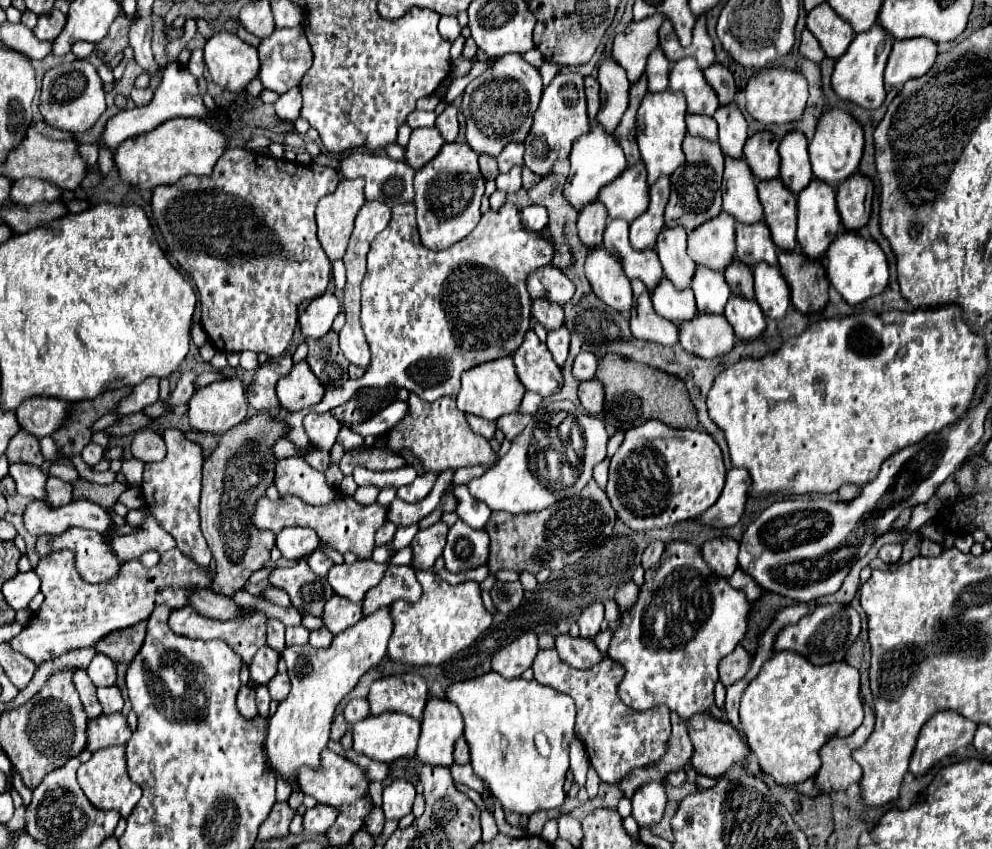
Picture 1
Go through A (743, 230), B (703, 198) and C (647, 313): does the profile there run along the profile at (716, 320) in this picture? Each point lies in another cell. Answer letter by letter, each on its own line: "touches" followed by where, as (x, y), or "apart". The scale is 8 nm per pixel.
A: apart
B: apart
C: touches (678, 332)

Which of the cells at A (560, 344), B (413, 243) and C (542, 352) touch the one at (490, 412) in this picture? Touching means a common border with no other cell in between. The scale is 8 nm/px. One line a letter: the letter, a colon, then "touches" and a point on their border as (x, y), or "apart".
A: apart
B: touches (475, 367)
C: touches (517, 374)

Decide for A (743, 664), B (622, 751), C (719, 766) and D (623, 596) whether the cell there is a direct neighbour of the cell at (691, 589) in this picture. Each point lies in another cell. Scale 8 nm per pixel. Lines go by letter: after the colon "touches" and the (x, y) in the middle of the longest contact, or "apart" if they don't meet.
A: touches (722, 658)
B: touches (619, 685)
C: touches (700, 712)
D: touches (632, 602)

